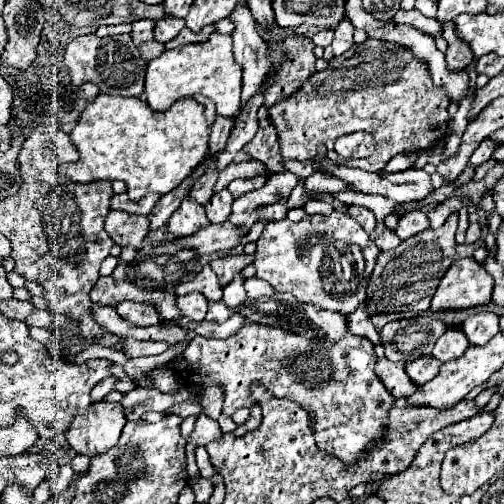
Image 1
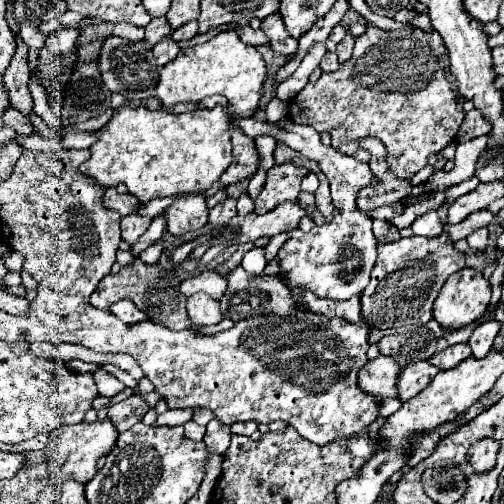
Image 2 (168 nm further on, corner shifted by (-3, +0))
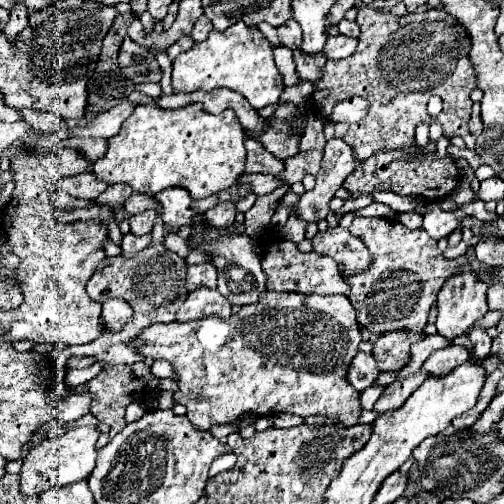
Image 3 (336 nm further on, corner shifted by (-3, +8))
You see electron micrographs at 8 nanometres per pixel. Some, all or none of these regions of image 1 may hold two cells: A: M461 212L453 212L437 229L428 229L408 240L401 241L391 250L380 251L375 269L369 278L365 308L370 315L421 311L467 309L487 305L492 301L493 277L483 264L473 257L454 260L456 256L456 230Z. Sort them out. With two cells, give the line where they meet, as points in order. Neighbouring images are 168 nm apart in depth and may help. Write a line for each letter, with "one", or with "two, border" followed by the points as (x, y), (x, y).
A: two, border (454, 260), (434, 289), (429, 305), (430, 308)

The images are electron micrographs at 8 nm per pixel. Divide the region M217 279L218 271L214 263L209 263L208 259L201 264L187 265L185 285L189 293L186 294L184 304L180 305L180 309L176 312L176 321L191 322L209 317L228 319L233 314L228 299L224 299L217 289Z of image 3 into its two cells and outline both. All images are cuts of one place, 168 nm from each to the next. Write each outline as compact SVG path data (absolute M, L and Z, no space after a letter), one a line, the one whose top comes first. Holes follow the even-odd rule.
M205 259L201 264L187 265L186 289L191 291L199 286L217 289L218 271L214 267L214 263L209 263Z
M199 286L186 294L184 304L176 312L176 321L191 322L209 317L228 319L231 316L231 305L218 289Z

